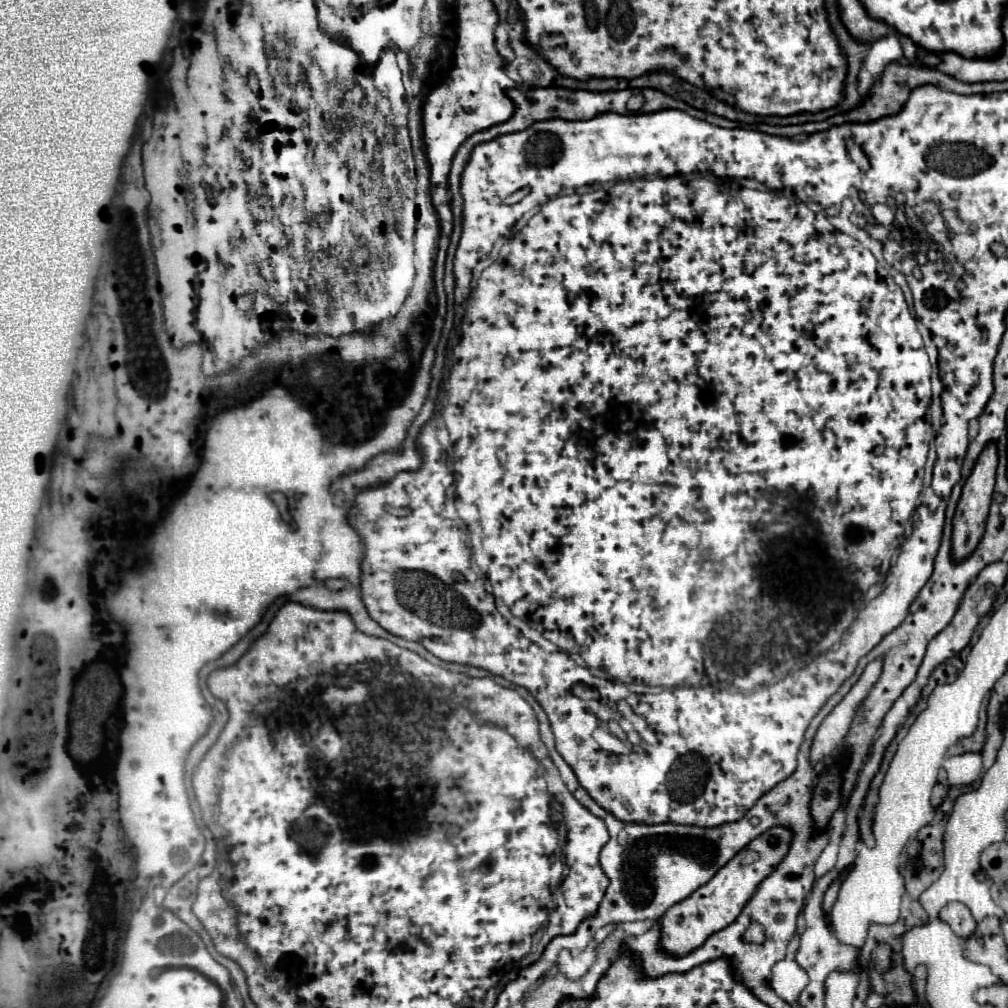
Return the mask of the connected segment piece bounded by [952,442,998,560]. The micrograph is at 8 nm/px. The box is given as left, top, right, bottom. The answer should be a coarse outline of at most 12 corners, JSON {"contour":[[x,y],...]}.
{"contour":[[988,442],[964,482],[954,514],[952,556],[980,542],[998,466]]}

